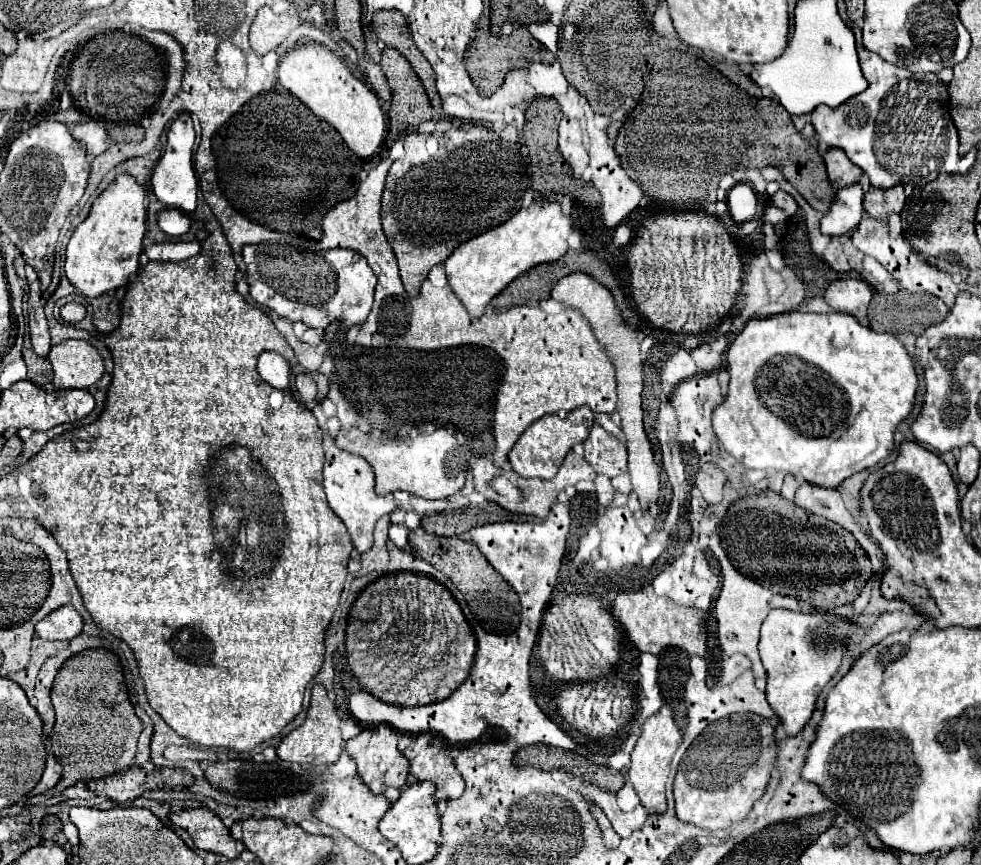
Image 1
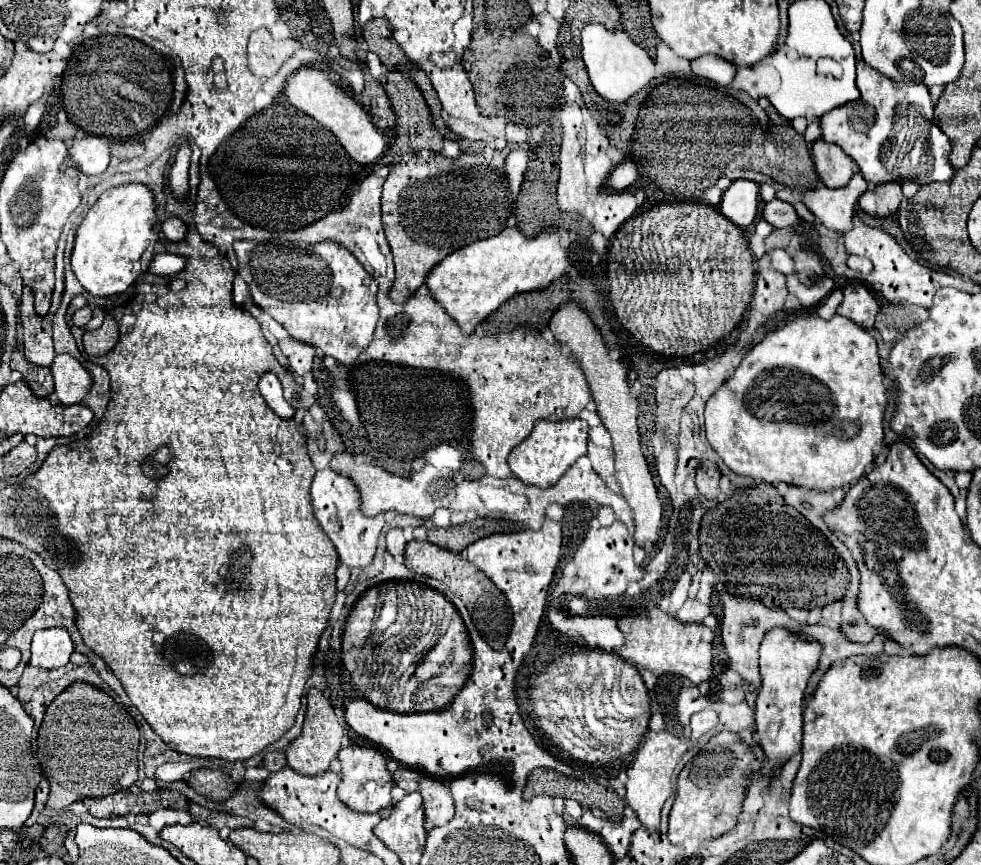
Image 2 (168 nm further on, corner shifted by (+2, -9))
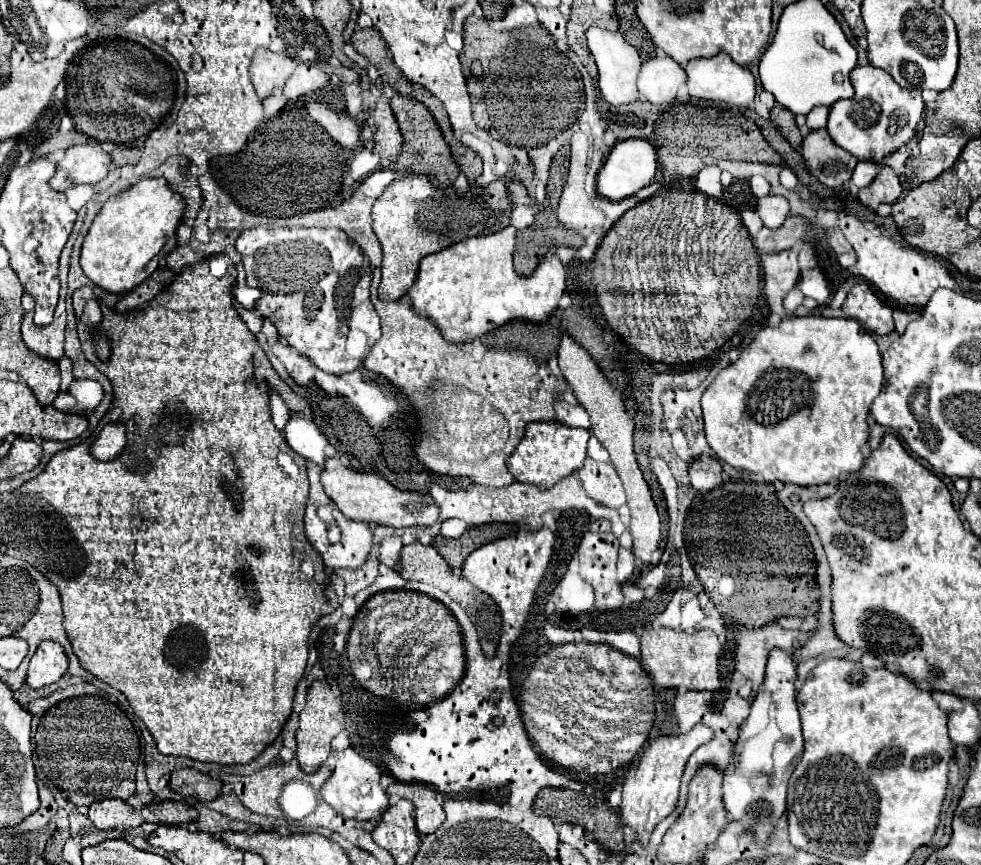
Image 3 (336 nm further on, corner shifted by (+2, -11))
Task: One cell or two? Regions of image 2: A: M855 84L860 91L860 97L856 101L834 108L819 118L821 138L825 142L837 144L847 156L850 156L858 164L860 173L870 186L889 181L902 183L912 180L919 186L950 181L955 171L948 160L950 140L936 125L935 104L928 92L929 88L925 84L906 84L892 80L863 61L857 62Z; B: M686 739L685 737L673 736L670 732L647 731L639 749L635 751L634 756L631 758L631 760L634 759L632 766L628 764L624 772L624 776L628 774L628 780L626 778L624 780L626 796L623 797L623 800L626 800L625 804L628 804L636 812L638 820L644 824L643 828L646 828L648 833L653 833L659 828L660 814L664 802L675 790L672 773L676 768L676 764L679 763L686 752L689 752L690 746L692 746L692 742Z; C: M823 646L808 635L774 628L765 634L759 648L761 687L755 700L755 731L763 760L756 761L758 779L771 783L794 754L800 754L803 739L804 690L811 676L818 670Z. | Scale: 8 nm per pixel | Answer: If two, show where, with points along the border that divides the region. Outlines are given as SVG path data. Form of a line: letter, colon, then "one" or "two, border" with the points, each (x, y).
A: one
B: one
C: one

